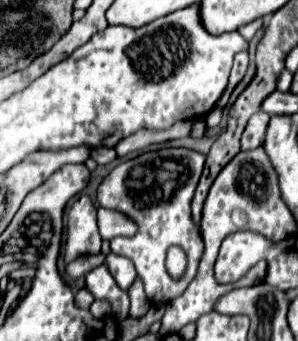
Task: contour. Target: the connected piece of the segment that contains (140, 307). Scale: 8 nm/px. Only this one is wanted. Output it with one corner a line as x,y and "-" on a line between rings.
136,279
136,281
134,281
134,287
130,289
130,293
128,293
128,295
130,295
129,318
142,317
142,315
148,311
150,301
148,301
148,297
144,295
144,289
142,289
140,279

